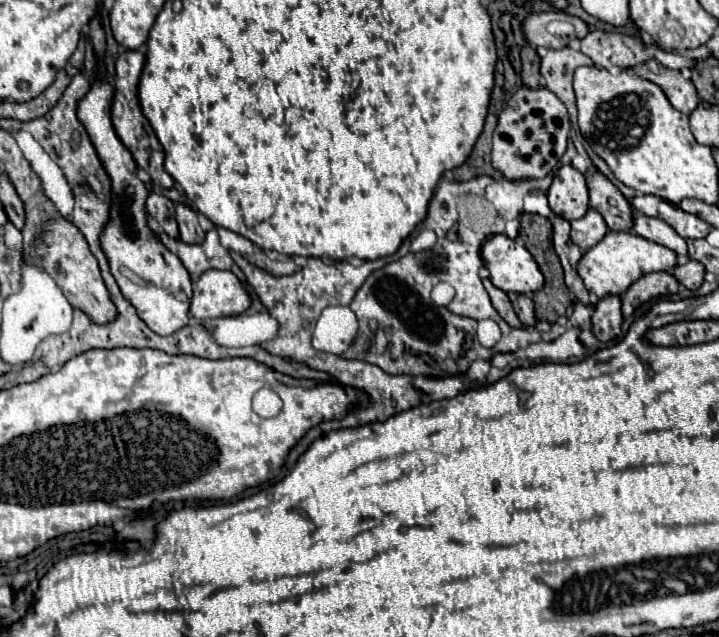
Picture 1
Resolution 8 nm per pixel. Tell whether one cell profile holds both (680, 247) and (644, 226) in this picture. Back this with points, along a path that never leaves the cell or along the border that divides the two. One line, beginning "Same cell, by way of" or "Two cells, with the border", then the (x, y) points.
Same cell, by way of (680, 246), (654, 235), (647, 233)

